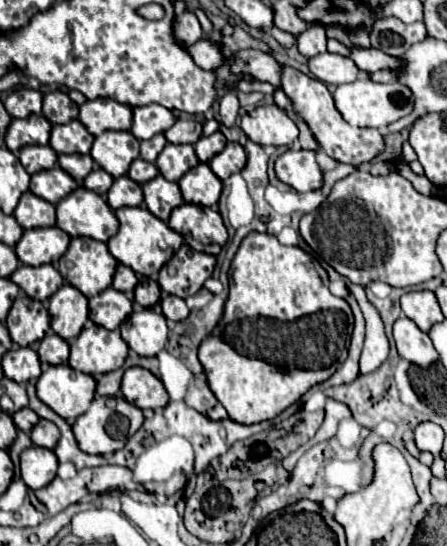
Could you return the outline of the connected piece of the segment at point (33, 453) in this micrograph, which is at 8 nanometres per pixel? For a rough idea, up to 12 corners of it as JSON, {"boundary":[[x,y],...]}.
{"boundary":[[28,447],[20,455],[22,479],[42,489],[56,477],[50,449]]}

